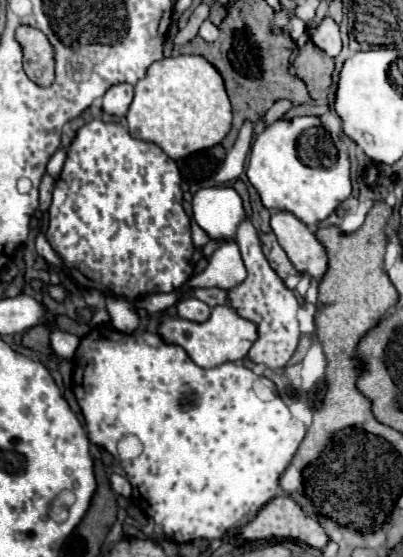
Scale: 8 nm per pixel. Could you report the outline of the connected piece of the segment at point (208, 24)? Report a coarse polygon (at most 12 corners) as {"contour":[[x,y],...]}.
{"contour":[[210,19],[202,23],[198,35],[204,41],[216,41],[220,35]]}

